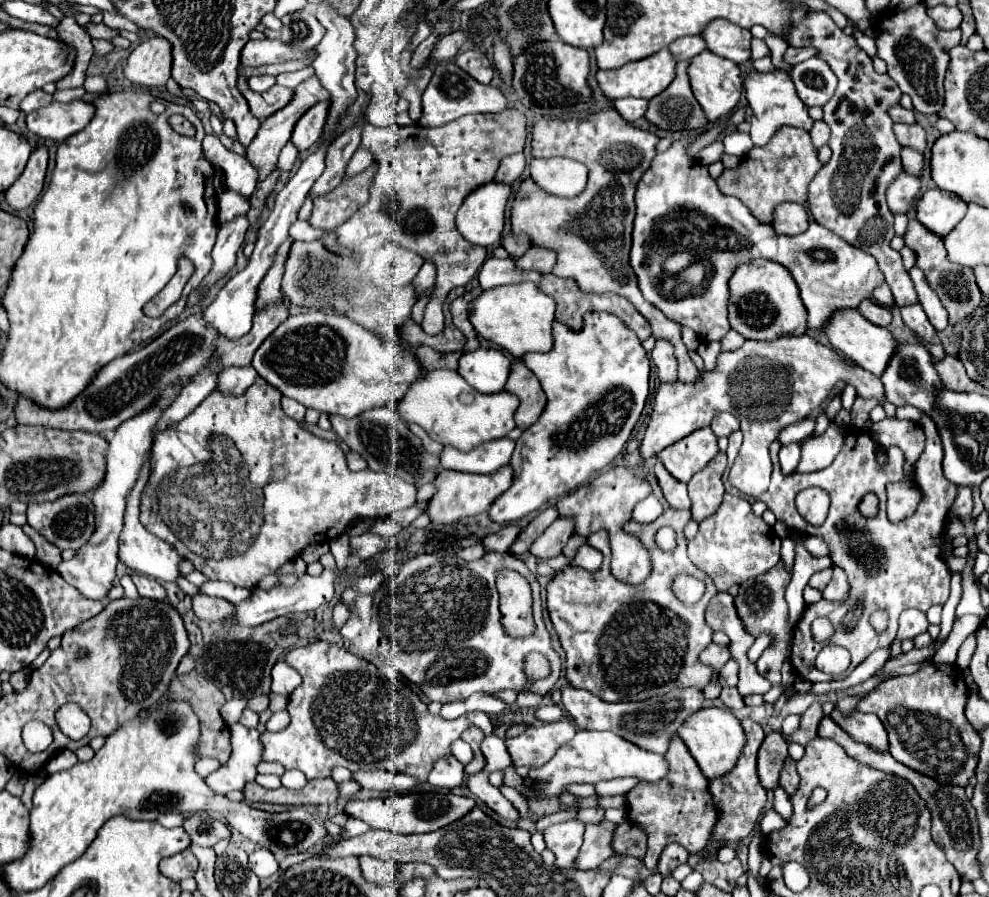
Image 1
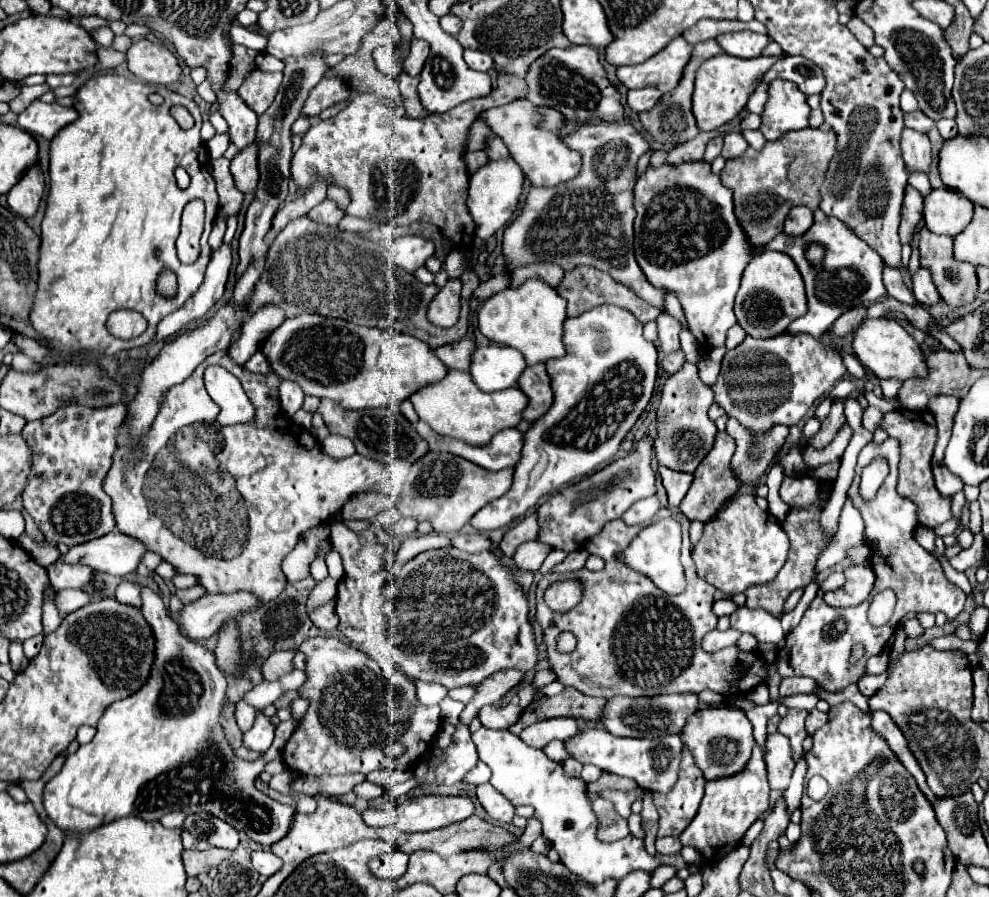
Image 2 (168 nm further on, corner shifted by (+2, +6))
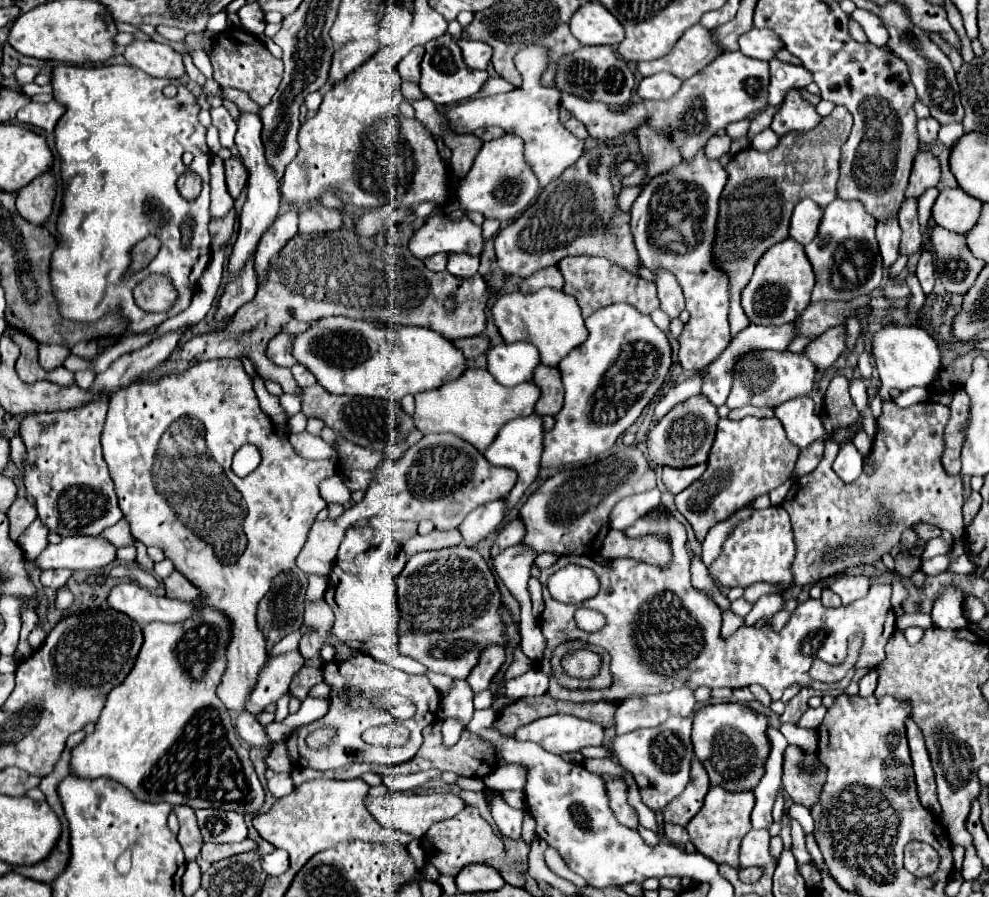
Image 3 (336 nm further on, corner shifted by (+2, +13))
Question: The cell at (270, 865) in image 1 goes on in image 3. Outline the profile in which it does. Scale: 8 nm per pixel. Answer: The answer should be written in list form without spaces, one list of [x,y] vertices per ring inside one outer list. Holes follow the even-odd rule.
[[[274,850],[266,856],[262,856],[262,868],[266,874],[270,876],[280,876],[288,870],[290,862],[288,862],[288,854],[284,850]]]

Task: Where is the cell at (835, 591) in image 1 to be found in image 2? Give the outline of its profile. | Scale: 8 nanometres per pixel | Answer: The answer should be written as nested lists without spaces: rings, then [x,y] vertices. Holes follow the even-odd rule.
[[[852,565],[844,569],[846,583],[840,589],[826,591],[824,601],[832,607],[852,607],[862,603],[874,585],[874,573],[868,565]]]

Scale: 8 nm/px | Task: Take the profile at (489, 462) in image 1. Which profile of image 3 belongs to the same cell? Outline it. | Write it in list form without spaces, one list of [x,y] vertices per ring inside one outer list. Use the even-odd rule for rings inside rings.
[[[532,414],[532,416],[526,416],[526,418],[510,420],[502,428],[502,432],[494,440],[494,444],[484,452],[486,460],[490,460],[490,464],[494,464],[494,466],[506,466],[506,468],[512,468],[512,470],[518,472],[518,492],[510,492],[506,496],[508,510],[522,498],[522,494],[526,492],[526,488],[536,480],[536,476],[540,472],[540,458],[542,458],[542,450],[544,450],[542,438],[544,438],[542,418],[536,416],[536,414]]]

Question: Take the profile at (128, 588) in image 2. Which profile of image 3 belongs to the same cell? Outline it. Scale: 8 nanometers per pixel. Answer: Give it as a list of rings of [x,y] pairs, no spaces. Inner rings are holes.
[[[118,582],[108,592],[108,606],[130,616],[138,624],[148,624],[152,620],[178,622],[194,614],[194,602],[182,602],[172,598],[158,598],[146,588],[134,582]]]

